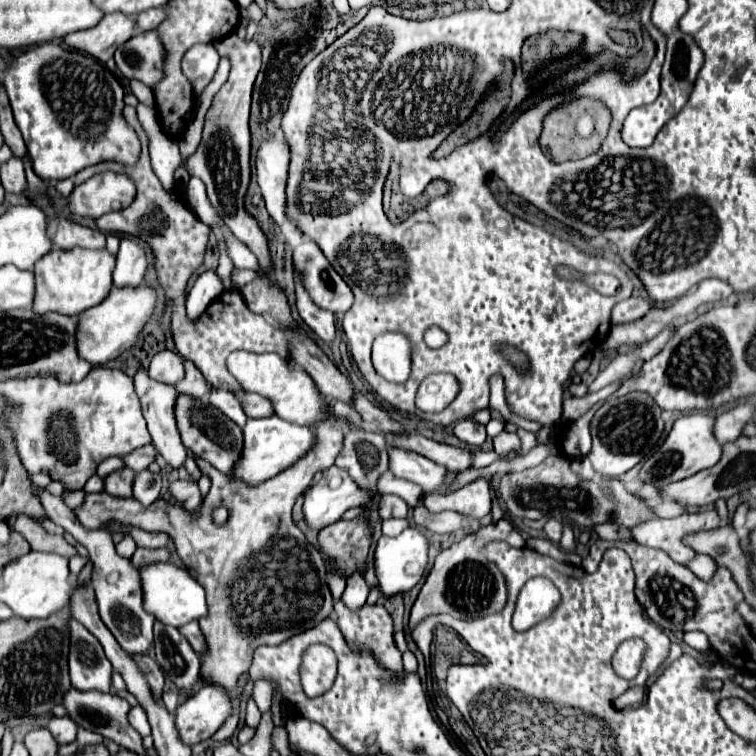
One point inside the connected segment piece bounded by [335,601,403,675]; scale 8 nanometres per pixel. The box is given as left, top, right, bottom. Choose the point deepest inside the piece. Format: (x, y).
(370, 629)

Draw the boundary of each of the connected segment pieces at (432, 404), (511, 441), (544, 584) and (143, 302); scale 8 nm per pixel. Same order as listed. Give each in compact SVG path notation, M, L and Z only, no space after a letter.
M437 373L437 375L429 375L417 391L417 407L421 411L441 411L443 407L447 407L447 403L451 403L451 399L455 399L455 391L457 391L457 379L453 375L447 373Z
M499 433L495 439L493 439L493 447L495 447L495 453L505 457L509 453L517 453L517 457L523 457L523 449L521 449L521 439L517 433Z
M543 577L529 579L517 597L517 607L513 613L513 629L527 631L533 625L541 623L559 607L559 601L561 601L559 591L549 583L549 579Z
M141 283L139 287L113 287L111 295L107 295L103 303L79 315L79 355L83 355L83 359L87 359L91 365L101 365L117 359L137 343L145 325L153 317L155 305L157 291L147 283Z

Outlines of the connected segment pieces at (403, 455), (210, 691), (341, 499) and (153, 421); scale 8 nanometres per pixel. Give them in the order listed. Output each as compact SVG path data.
M389 447L389 459L393 475L417 483L423 493L437 493L447 489L449 485L447 475L451 471L439 463L433 463L427 457L421 457L419 453L395 451L395 447Z
M209 683L175 711L175 725L183 743L193 745L219 731L233 713L233 693Z
M329 467L323 471L323 479L313 483L305 491L303 515L305 523L311 531L321 531L323 527L341 519L341 515L349 507L357 507L363 503L363 491L355 487L355 481L339 467Z
M139 369L137 375L135 375L135 391L137 391L137 397L139 397L141 405L143 405L143 417L147 421L147 429L149 429L149 433L153 437L155 449L163 455L163 459L171 467L179 469L183 465L185 457L187 457L187 449L181 443L179 429L177 429L177 423L175 423L175 401L177 401L177 395L179 395L177 389L171 387L171 385L163 385L159 381L149 379L149 375L143 369Z

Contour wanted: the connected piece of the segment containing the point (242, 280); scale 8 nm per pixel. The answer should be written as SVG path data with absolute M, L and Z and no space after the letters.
M234 268L231 274L231 281L233 281L233 285L241 289L245 284L254 280L255 277L256 272L252 270L239 270Z

